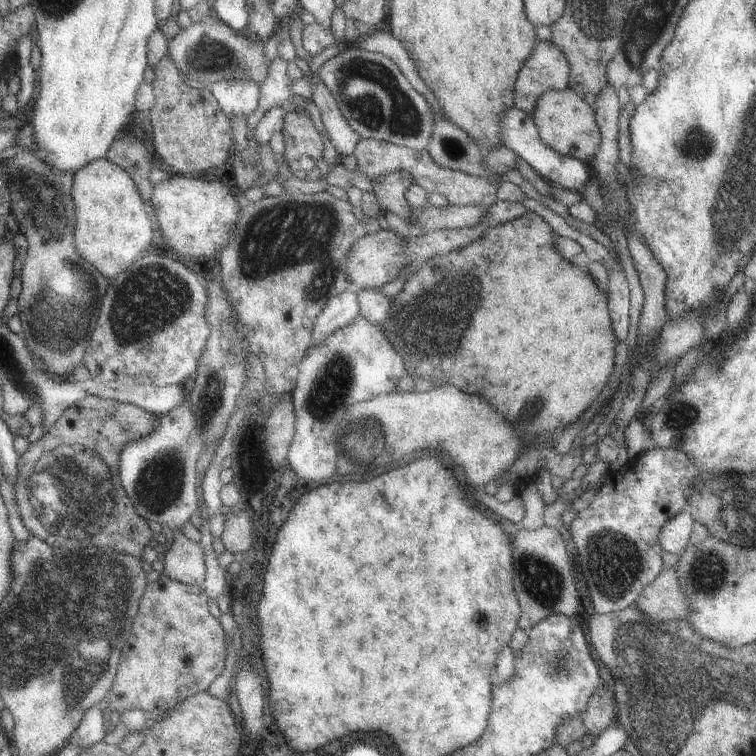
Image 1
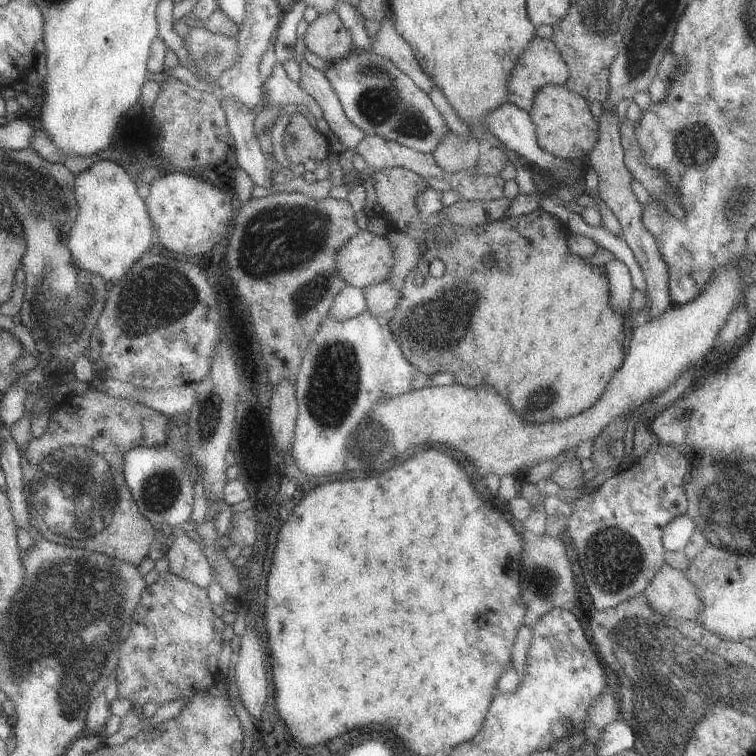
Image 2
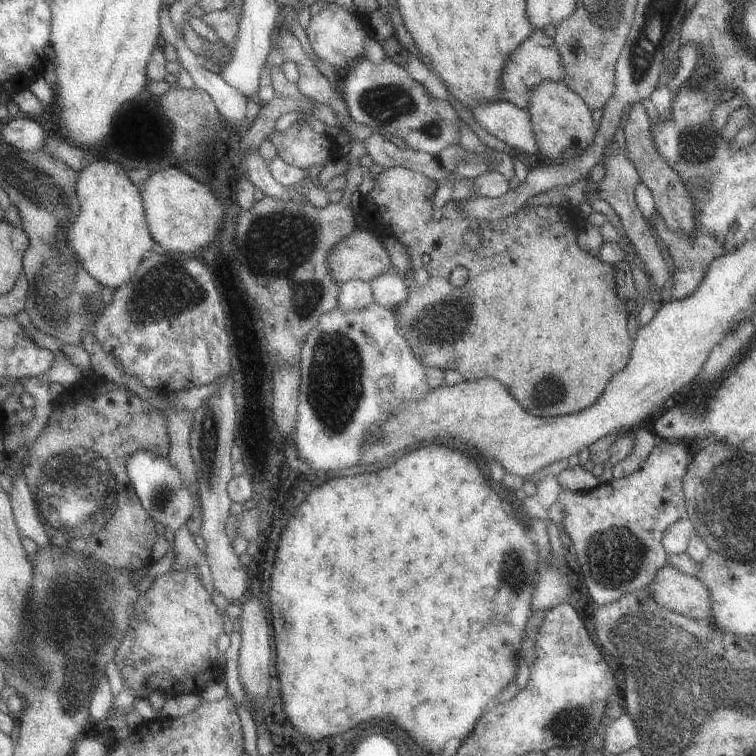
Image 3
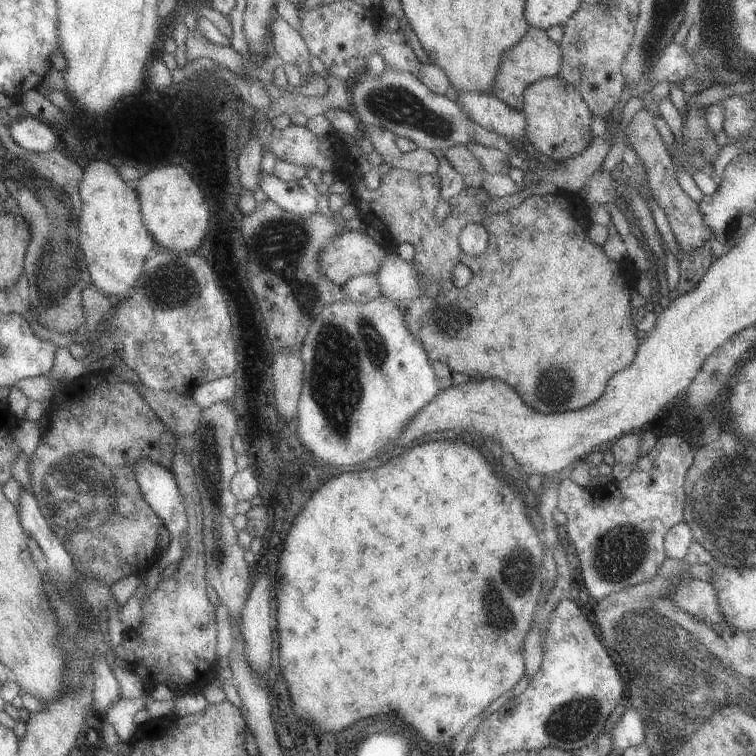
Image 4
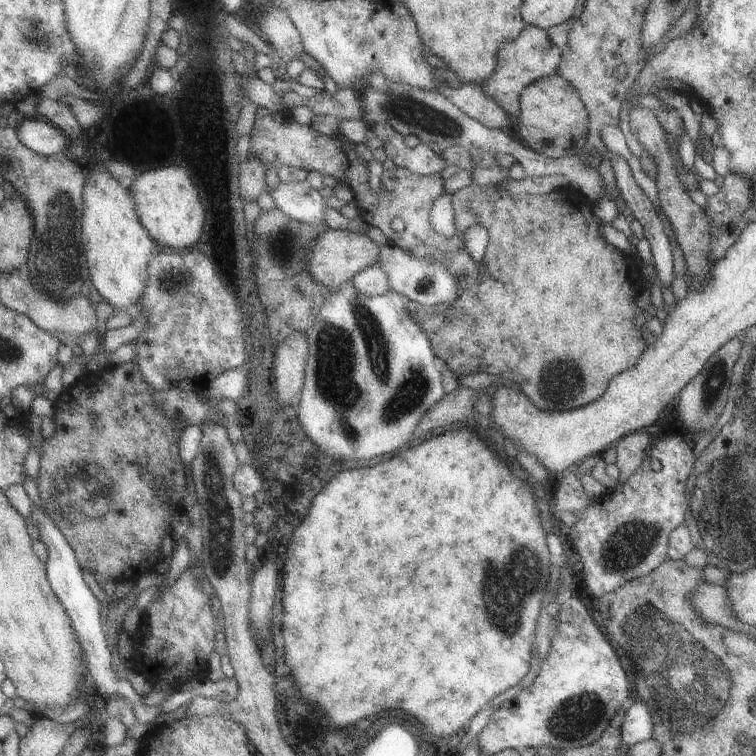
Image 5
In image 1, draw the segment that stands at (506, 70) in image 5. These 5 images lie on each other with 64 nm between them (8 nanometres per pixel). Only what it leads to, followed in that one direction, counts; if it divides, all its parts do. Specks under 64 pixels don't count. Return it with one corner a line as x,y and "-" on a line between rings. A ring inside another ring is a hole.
536,39
533,52
526,58
517,71
514,82
514,108
531,116
536,100
548,90
563,90
568,88
570,66
566,56
551,41

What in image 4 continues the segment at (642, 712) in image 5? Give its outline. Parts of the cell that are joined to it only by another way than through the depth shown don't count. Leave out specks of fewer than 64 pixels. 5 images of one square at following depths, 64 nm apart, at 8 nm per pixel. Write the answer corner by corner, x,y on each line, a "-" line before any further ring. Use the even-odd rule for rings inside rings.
626,706
624,713
609,729
610,750
625,750
644,742
644,724
632,707

